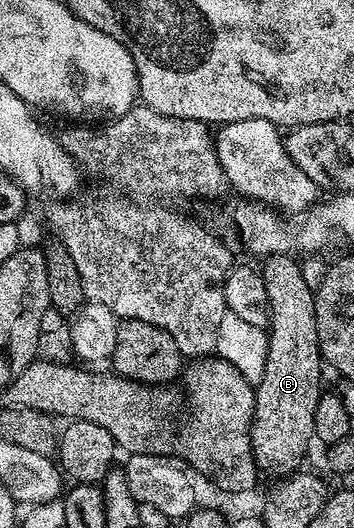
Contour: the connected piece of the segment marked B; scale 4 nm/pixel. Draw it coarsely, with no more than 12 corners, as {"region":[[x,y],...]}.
{"region":[[263,260],[268,348],[252,451],[287,477],[314,443],[322,356],[314,290]]}

